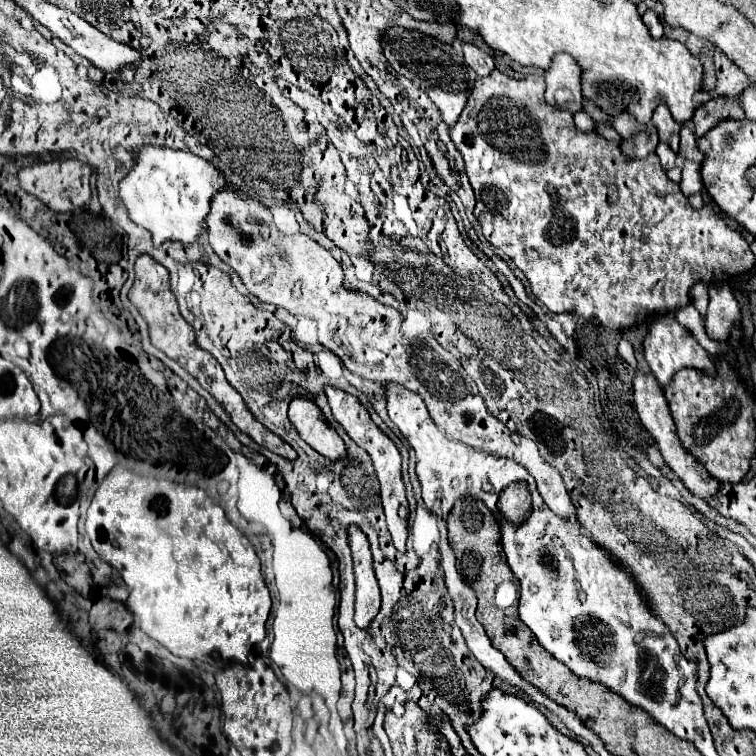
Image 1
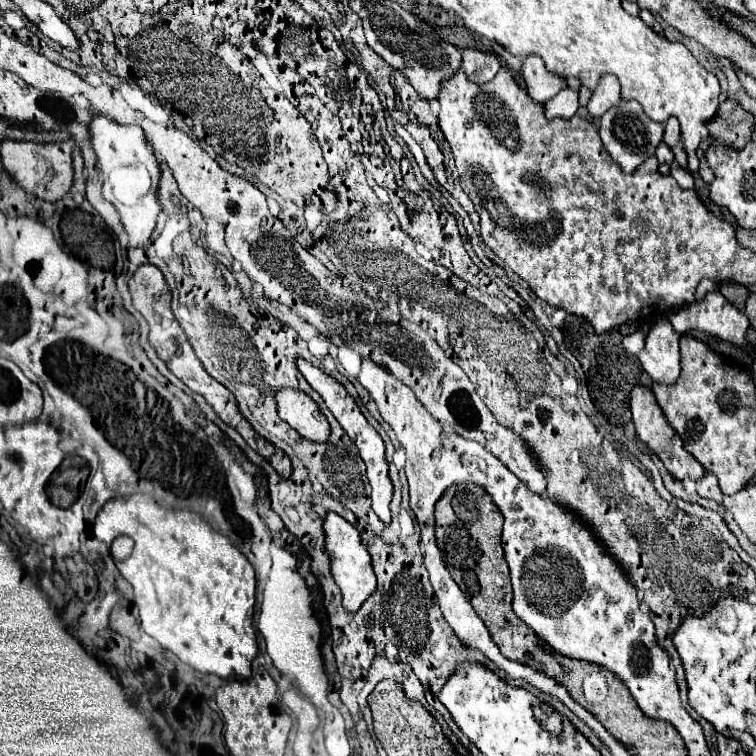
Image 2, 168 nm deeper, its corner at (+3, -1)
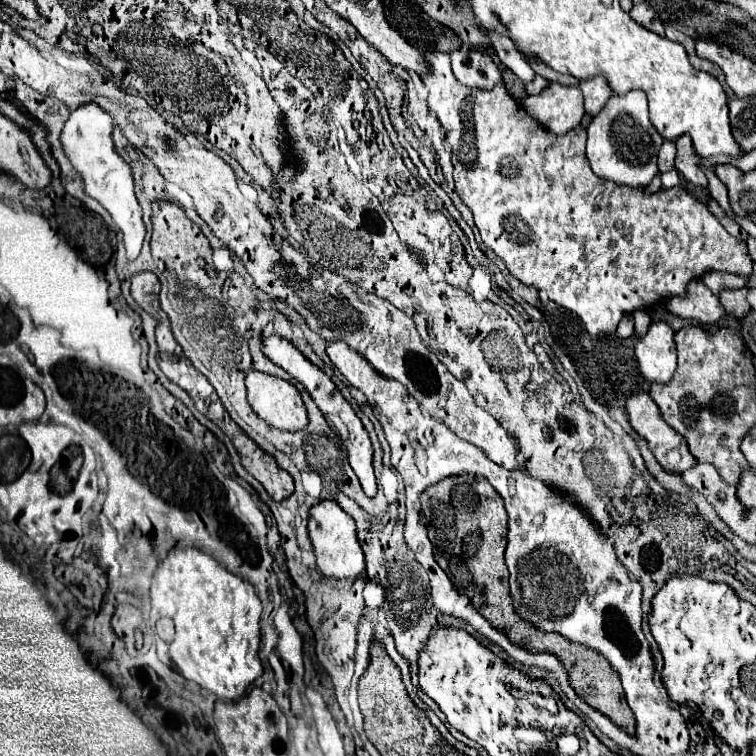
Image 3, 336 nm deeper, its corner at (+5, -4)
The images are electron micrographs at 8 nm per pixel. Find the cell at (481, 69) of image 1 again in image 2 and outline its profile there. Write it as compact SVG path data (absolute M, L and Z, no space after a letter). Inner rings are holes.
M464 48L462 50L462 70L466 72L468 80L476 84L484 84L484 82L490 82L500 70L500 58L492 52Z

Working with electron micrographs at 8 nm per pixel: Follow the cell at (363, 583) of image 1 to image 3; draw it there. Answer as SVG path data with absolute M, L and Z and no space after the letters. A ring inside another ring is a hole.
M320 501L310 509L310 521L308 521L308 533L314 545L316 565L318 569L338 583L354 583L360 575L366 573L364 565L364 551L360 547L360 541L356 537L356 525L350 515L346 515L336 501Z

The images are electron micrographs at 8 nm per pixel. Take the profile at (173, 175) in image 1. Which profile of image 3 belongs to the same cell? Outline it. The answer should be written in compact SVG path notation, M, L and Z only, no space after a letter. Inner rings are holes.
M86 103L70 113L62 131L62 145L72 165L84 179L84 191L92 199L96 199L112 215L114 223L122 229L128 259L136 259L144 243L146 227L142 221L142 207L134 193L132 167L124 161L122 155L118 155L112 131L114 131L112 117L106 111L102 111L96 103Z

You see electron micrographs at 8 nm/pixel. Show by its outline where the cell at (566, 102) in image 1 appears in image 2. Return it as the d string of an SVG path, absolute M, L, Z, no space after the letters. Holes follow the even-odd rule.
M526 56L522 62L522 76L526 80L528 94L536 102L546 102L552 96L556 96L562 88L566 88L566 82L562 76L552 74L546 70L544 62L536 56Z

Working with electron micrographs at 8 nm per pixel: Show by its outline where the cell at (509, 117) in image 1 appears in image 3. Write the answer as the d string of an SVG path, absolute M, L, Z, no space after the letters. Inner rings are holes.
M426 53L426 61L432 65L430 75L424 75L422 81L428 89L428 107L434 111L434 115L438 117L440 125L446 131L448 143L452 147L452 165L454 165L454 183L456 183L456 193L460 195L460 199L470 207L472 215L474 215L474 223L480 231L482 241L486 243L488 249L492 249L508 267L510 275L516 277L518 281L522 281L524 285L534 285L542 295L546 295L550 301L566 307L568 311L574 311L586 331L590 335L598 335L598 333L614 333L618 321L624 315L630 315L636 309L650 309L654 303L658 303L660 299L668 299L668 297L684 297L688 291L688 283L694 279L700 279L704 273L708 271L728 271L728 273L736 273L740 277L750 277L752 275L752 257L748 253L746 243L734 239L730 233L726 233L726 229L718 223L718 219L708 211L708 207L700 201L696 201L684 187L672 187L672 189L660 189L656 193L646 193L644 187L618 187L598 175L594 175L594 171L590 169L590 163L586 159L586 129L584 127L576 127L570 133L556 137L550 135L550 131L546 131L542 125L534 123L534 119L530 119L530 115L526 115L526 111L514 101L514 97L508 93L504 81L500 81L494 89L474 89L474 87L466 87L462 83L458 83L458 79L452 73L450 67L450 55L448 53Z

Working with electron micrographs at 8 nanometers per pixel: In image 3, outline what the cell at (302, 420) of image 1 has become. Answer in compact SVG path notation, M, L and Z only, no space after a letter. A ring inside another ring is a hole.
M248 371L246 387L250 407L268 425L280 431L302 431L308 427L308 411L292 383L260 371Z

